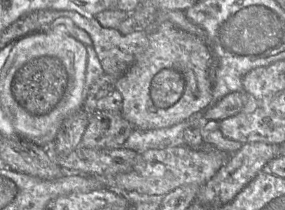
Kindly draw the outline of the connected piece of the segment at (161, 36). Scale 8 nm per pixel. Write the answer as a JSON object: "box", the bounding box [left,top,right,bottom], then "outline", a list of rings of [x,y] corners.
{"box":[115,22,212,129],"outline":[[[163,22],[147,33],[148,46],[128,71],[116,79],[115,90],[122,96],[121,115],[134,129],[168,128],[195,118],[212,99],[209,47],[197,36]]]}

